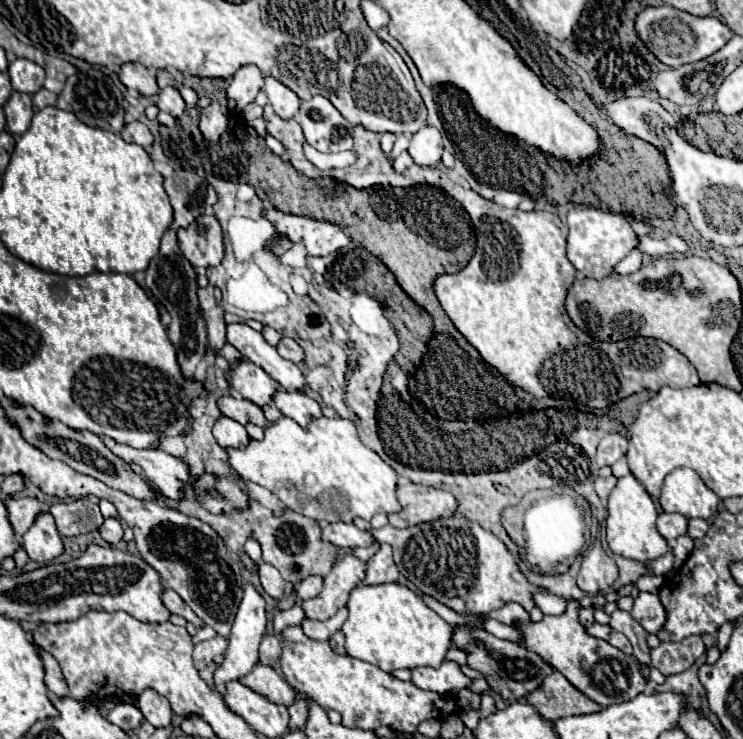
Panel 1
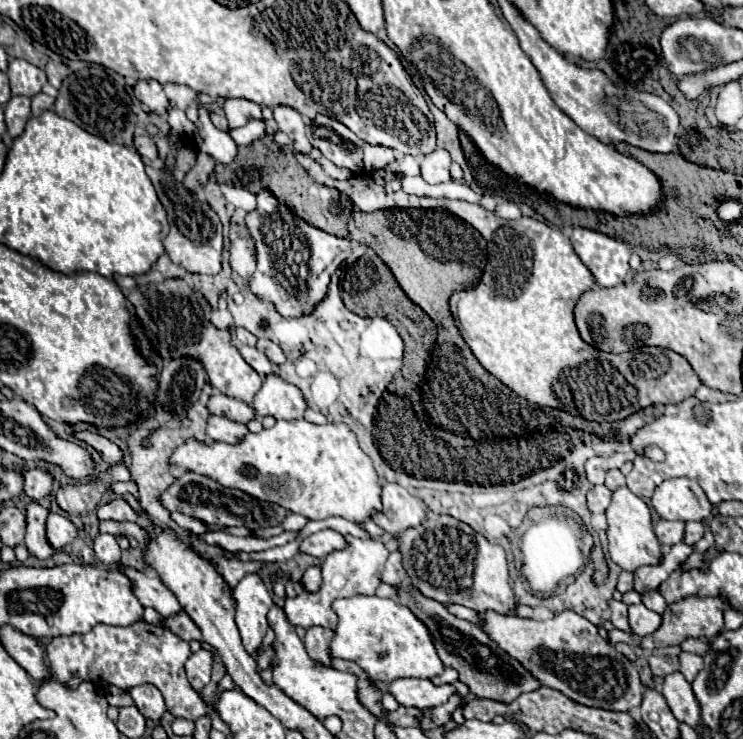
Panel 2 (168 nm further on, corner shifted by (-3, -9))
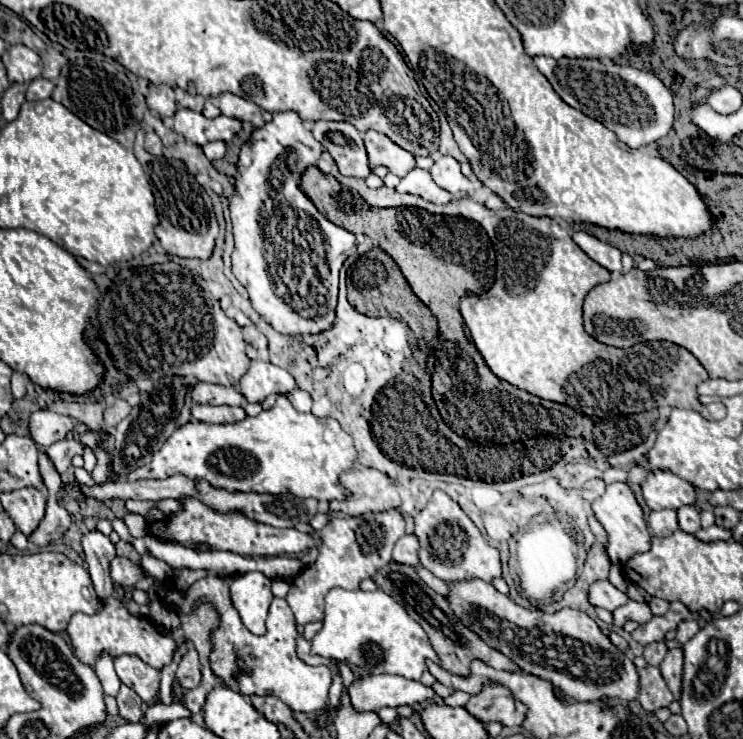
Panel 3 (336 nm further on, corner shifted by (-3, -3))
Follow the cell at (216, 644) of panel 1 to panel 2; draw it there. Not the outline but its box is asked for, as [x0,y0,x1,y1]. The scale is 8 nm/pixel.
[186,648,214,692]

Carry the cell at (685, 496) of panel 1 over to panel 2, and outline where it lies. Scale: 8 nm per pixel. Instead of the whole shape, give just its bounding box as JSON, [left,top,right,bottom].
[654,478,712,520]

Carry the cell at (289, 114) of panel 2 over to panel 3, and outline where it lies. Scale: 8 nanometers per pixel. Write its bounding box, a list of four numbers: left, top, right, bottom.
[230,112,356,336]

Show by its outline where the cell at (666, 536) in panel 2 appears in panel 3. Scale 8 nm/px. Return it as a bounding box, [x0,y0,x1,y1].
[648,510,678,536]

